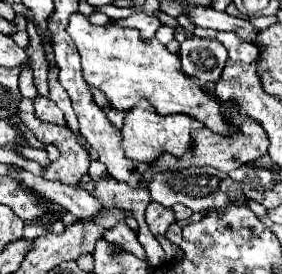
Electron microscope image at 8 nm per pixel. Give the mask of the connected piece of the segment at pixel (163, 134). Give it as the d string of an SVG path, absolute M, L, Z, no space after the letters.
M144 99L136 105L136 109L130 109L126 113L124 127L122 127L122 137L124 137L122 147L124 147L126 157L136 159L136 161L144 161L144 163L154 161L164 151L168 151L176 157L182 157L192 147L190 131L198 129L198 127L202 127L202 125L188 115L158 115L156 109L152 107L152 103L148 99Z

